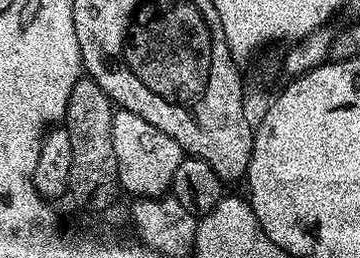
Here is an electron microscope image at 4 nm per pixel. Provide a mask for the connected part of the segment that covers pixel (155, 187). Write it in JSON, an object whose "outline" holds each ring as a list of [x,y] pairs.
{"outline":[[[117,111],[113,115],[113,144],[114,154],[117,155],[117,174],[119,176],[119,187],[124,188],[136,198],[159,198],[172,187],[174,170],[178,166],[186,153],[158,126],[150,126],[146,118],[138,118],[138,114]]]}

